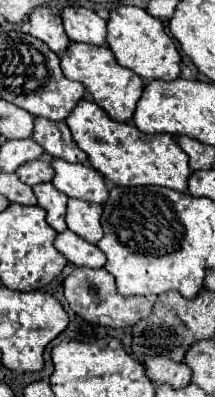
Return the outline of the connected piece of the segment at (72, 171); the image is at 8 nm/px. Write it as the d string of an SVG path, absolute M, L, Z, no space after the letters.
M52 160L56 176L52 184L68 198L80 198L92 204L104 204L108 200L108 186L100 172L88 164L70 164L66 160Z

